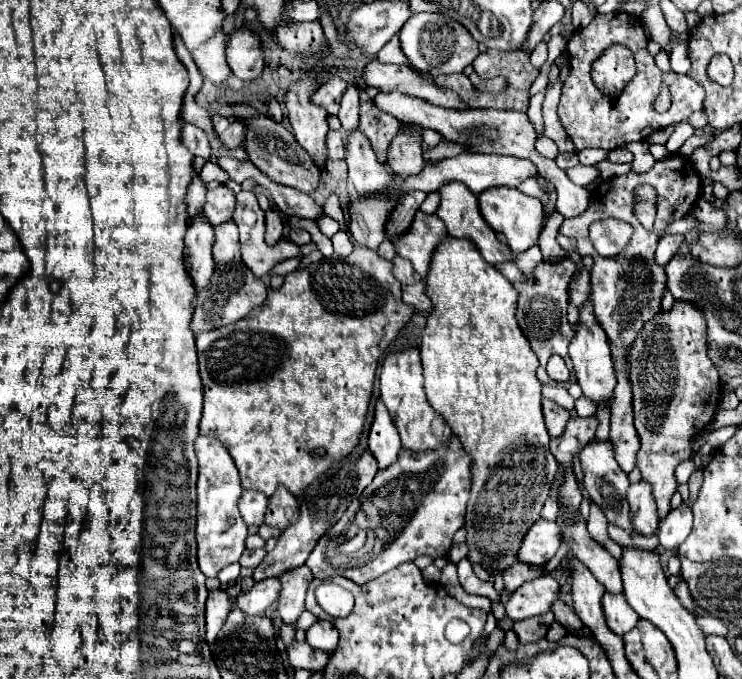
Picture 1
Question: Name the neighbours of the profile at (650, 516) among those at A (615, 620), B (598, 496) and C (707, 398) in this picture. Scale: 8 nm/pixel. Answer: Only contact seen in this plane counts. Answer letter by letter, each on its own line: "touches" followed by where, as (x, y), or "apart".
A: apart
B: touches (629, 510)
C: touches (652, 496)

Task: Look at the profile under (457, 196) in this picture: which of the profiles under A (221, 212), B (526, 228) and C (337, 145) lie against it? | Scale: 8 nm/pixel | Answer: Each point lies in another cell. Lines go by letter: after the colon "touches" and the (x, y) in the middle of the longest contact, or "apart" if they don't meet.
A: apart
B: touches (482, 217)
C: apart

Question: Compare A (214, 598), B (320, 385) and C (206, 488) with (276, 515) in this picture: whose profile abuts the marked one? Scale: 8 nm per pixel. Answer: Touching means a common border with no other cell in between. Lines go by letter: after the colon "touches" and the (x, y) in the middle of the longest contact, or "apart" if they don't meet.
A: apart
B: touches (287, 489)
C: apart

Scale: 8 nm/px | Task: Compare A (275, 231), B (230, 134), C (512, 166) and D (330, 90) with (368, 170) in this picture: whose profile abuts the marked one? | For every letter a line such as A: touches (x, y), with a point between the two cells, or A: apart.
A: apart
B: apart
C: touches (399, 184)
D: apart

